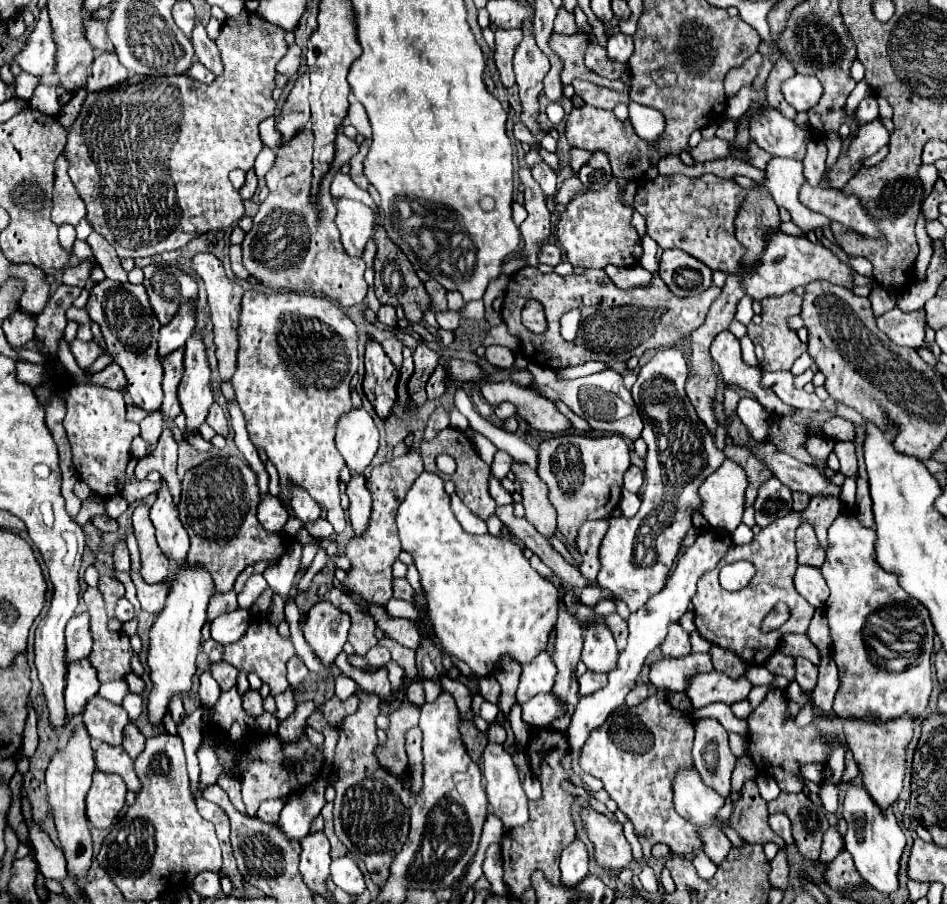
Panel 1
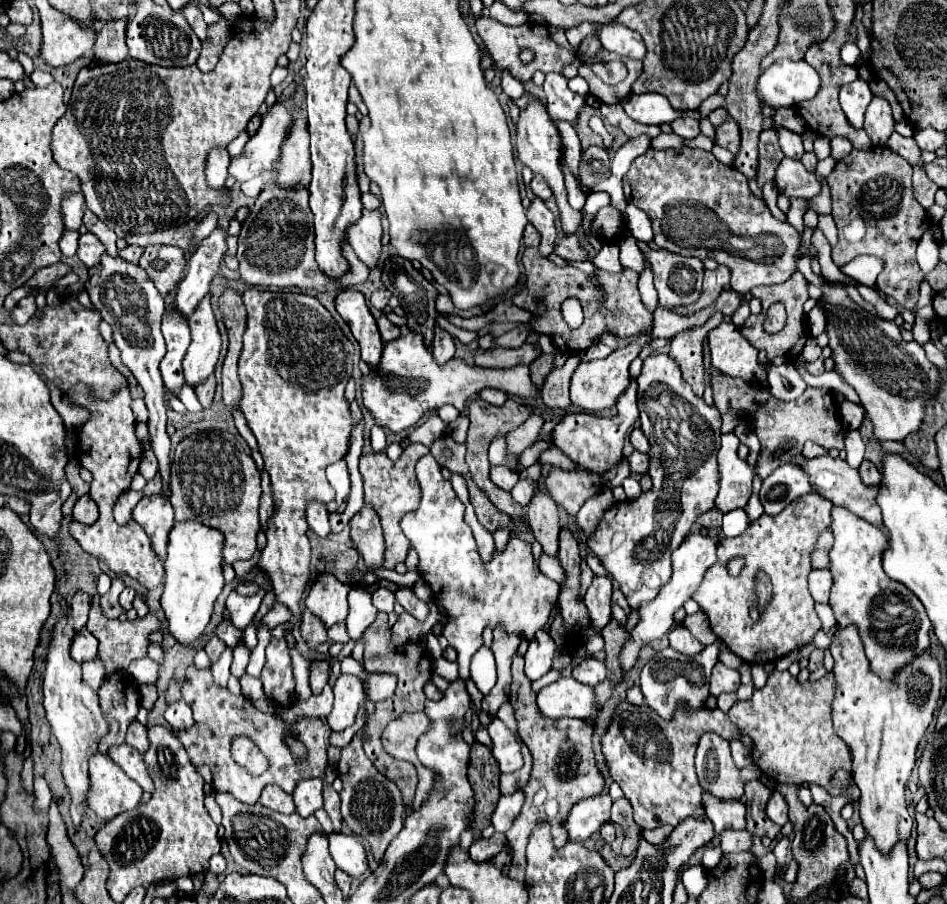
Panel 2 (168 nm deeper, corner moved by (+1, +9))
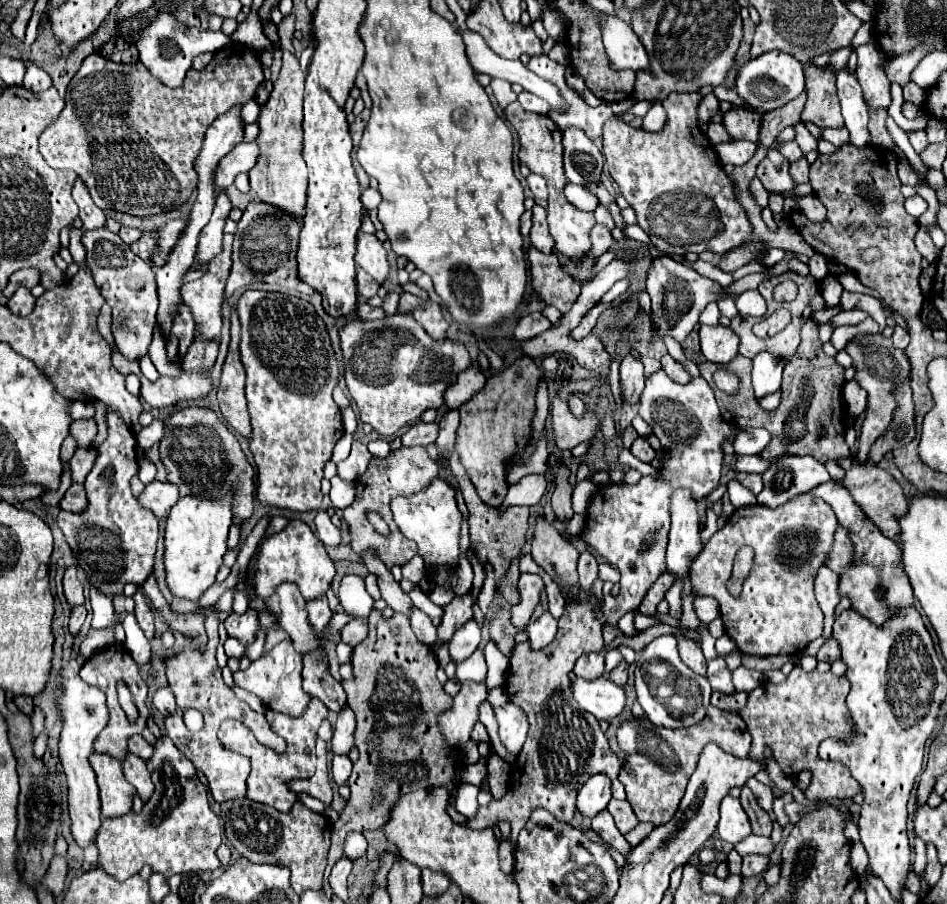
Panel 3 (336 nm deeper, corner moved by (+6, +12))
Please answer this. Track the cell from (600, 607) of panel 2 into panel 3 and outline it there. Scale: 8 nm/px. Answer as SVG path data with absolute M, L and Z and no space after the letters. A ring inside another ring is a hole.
M583 552L583 554L579 556L577 572L579 572L579 582L581 582L581 588L589 590L589 586L597 580L597 560L595 560L589 552Z

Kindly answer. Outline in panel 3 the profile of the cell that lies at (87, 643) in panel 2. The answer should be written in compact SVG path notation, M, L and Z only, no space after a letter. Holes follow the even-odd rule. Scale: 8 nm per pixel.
M77 606L77 608L73 608L73 610L71 610L71 622L69 622L69 630L71 630L71 634L73 634L73 636L79 632L81 624L85 622L85 616L87 616L85 606Z

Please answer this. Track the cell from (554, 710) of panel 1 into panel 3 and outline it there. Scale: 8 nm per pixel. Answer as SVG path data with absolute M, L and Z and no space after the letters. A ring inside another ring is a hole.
M575 678L573 696L583 710L591 712L597 720L611 720L625 710L625 688L609 678L583 680Z

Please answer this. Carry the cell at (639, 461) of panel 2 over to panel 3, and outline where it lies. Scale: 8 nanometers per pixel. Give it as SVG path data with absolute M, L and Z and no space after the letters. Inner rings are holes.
M639 436L639 438L633 442L633 446L631 446L629 450L631 450L631 452L633 452L633 456L635 456L635 458L639 458L641 462L653 462L653 460L657 458L655 450L649 446L647 438L643 438L643 436Z

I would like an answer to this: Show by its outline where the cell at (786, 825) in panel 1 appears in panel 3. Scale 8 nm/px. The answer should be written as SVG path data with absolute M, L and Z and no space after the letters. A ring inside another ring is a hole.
M749 778L749 780L747 780L747 786L753 790L759 806L761 806L763 810L771 812L771 806L773 806L773 790L771 790L769 786L761 784L761 782L755 780L755 778Z

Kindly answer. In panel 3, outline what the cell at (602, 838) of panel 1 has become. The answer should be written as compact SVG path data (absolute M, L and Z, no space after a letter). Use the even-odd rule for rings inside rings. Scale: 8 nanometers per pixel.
M607 810L599 812L597 818L591 820L591 828L593 828L593 832L597 832L597 834L603 838L603 842L607 842L607 844L611 844L613 848L617 848L623 856L629 854L629 848L631 848L631 846L629 846L629 842L623 838L623 834L617 830L617 826L615 826L615 822L613 822L613 816L611 816Z

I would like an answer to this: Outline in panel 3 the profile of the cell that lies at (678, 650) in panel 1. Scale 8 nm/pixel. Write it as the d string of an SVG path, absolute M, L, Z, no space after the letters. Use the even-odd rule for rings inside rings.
M679 638L679 654L681 654L681 660L683 660L693 672L705 676L707 662L705 662L705 656L703 656L701 648L699 648L693 640Z

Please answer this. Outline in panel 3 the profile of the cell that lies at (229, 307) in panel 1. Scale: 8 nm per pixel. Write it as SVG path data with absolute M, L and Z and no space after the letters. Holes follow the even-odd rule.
M233 310L231 314L231 344L229 354L223 364L221 384L217 390L217 400L221 406L223 416L227 422L245 438L251 436L251 422L247 412L247 400L245 400L245 368L239 360L239 318Z

